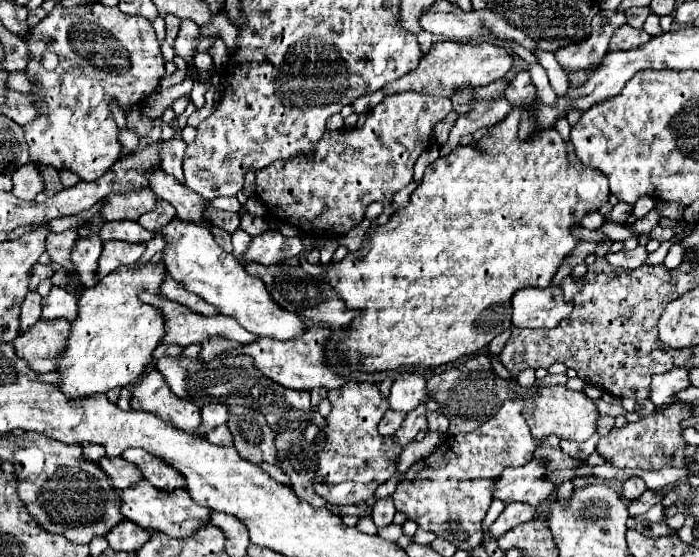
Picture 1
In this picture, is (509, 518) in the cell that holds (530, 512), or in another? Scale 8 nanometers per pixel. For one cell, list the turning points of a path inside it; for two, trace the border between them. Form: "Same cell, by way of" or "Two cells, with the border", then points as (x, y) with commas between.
Same cell, by way of (518, 509)

